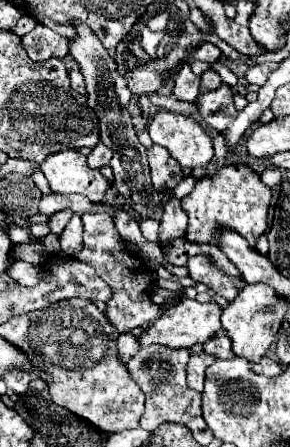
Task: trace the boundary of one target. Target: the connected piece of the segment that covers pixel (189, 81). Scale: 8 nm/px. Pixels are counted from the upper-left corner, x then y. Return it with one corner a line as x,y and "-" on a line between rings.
183,65
181,71
179,71
177,77
175,77
175,89
173,89
175,97
177,97
179,101
189,101
189,103
193,103
193,101
197,99
197,95
199,95
199,81
201,81
201,77
197,77
197,75
191,71
189,65

